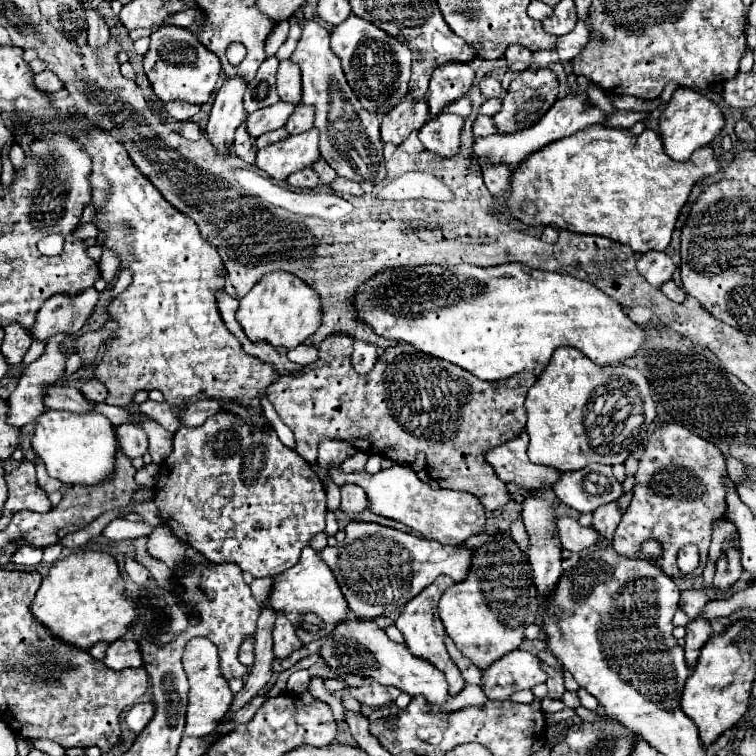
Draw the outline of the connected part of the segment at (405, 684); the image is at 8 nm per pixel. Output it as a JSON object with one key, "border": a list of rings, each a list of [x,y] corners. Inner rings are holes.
{"border":[[[347,616],[331,630],[331,634],[327,634],[327,638],[321,640],[319,656],[337,674],[337,678],[345,674],[373,678],[383,686],[395,686],[411,696],[421,694],[437,708],[441,708],[447,700],[447,682],[443,674],[435,670],[435,666],[427,664],[425,660],[411,656],[407,646],[389,640],[385,630],[381,630],[373,620],[361,620],[355,616]]]}

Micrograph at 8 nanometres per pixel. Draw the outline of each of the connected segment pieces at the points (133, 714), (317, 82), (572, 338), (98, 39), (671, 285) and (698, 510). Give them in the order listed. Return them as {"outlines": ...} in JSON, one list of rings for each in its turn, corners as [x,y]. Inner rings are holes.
{"outlines":[[[[141,702],[141,704],[135,704],[129,710],[125,722],[127,722],[129,730],[133,730],[135,734],[139,734],[149,724],[149,720],[153,718],[153,714],[155,714],[155,706],[151,702]]],[[[305,22],[303,36],[291,56],[303,74],[303,104],[315,108],[313,126],[319,130],[319,152],[327,164],[343,178],[353,182],[381,182],[385,178],[383,144],[379,136],[379,118],[367,112],[349,88],[339,58],[331,54],[329,32],[319,22]]],[[[435,264],[417,268],[385,268],[355,290],[353,308],[357,312],[357,320],[371,326],[375,334],[387,340],[407,342],[417,352],[451,362],[487,382],[497,382],[523,370],[541,374],[559,346],[577,348],[595,364],[607,366],[635,356],[645,342],[645,332],[629,320],[623,308],[589,282],[519,264],[501,264],[491,268],[473,264],[457,264],[449,268]]],[[[85,4],[85,14],[87,14],[87,32],[89,32],[89,46],[91,48],[101,48],[109,40],[109,26],[105,24],[105,18],[97,14],[95,8]]],[[[673,280],[665,282],[665,284],[663,284],[663,288],[661,288],[661,292],[663,292],[663,294],[669,298],[669,300],[679,302],[679,304],[681,304],[681,302],[687,298],[687,294],[685,294],[685,292],[683,292],[683,290],[681,290],[681,288],[679,288],[679,286],[673,282]]],[[[675,422],[659,426],[653,436],[649,438],[645,452],[639,462],[639,470],[635,474],[635,488],[633,488],[633,500],[623,514],[617,530],[613,532],[613,548],[617,554],[625,558],[635,558],[641,554],[641,546],[647,540],[657,540],[661,544],[661,556],[655,560],[655,566],[659,566],[667,576],[671,578],[695,578],[701,576],[705,562],[707,562],[707,552],[709,552],[709,542],[711,542],[711,522],[723,518],[725,514],[725,486],[723,486],[723,476],[727,474],[725,468],[725,458],[721,456],[719,448],[713,446],[711,442],[703,440],[701,436],[693,434],[685,426],[679,426]],[[685,544],[697,544],[701,562],[699,568],[693,574],[681,574],[677,568],[677,552]]]]}

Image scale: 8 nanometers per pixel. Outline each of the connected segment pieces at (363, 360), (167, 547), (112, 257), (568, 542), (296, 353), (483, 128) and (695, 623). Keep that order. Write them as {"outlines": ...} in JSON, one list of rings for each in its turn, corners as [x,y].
{"outlines":[[[[355,342],[355,350],[353,350],[353,368],[357,374],[361,376],[367,376],[375,362],[379,360],[379,352],[377,352],[377,346],[371,346],[371,344],[365,344],[365,342]]],[[[161,524],[155,528],[155,532],[149,536],[147,542],[147,552],[165,562],[169,568],[175,568],[179,564],[183,564],[185,560],[185,544],[171,532],[169,526]]],[[[101,244],[101,248],[103,248],[103,254],[101,254],[101,260],[99,260],[99,272],[101,272],[101,278],[107,284],[113,284],[117,272],[121,270],[121,260],[119,260],[115,250],[107,248],[105,244]]],[[[561,518],[557,520],[557,530],[559,530],[559,538],[565,550],[571,552],[581,552],[589,546],[595,546],[601,536],[597,530],[593,530],[591,526],[581,526],[575,518]]],[[[303,344],[303,346],[297,346],[295,350],[289,350],[289,352],[287,352],[287,358],[289,358],[291,362],[295,362],[295,364],[309,366],[309,364],[313,364],[315,360],[319,360],[319,354],[317,354],[317,348],[315,348],[315,346]]],[[[479,116],[477,118],[477,122],[473,126],[473,134],[475,136],[491,136],[495,132],[497,132],[497,128],[495,128],[493,118],[489,118],[489,116]]],[[[697,616],[695,620],[691,620],[685,626],[687,634],[685,634],[685,658],[687,658],[687,666],[693,670],[699,658],[699,650],[705,646],[705,642],[711,638],[713,628],[711,622],[703,616]]]]}

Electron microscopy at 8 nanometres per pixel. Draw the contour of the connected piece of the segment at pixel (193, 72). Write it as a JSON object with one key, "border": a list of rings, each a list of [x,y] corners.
{"border":[[[163,26],[151,34],[151,46],[143,58],[143,70],[159,100],[205,104],[215,90],[221,62],[201,42],[197,42],[197,36],[187,28]]]}

